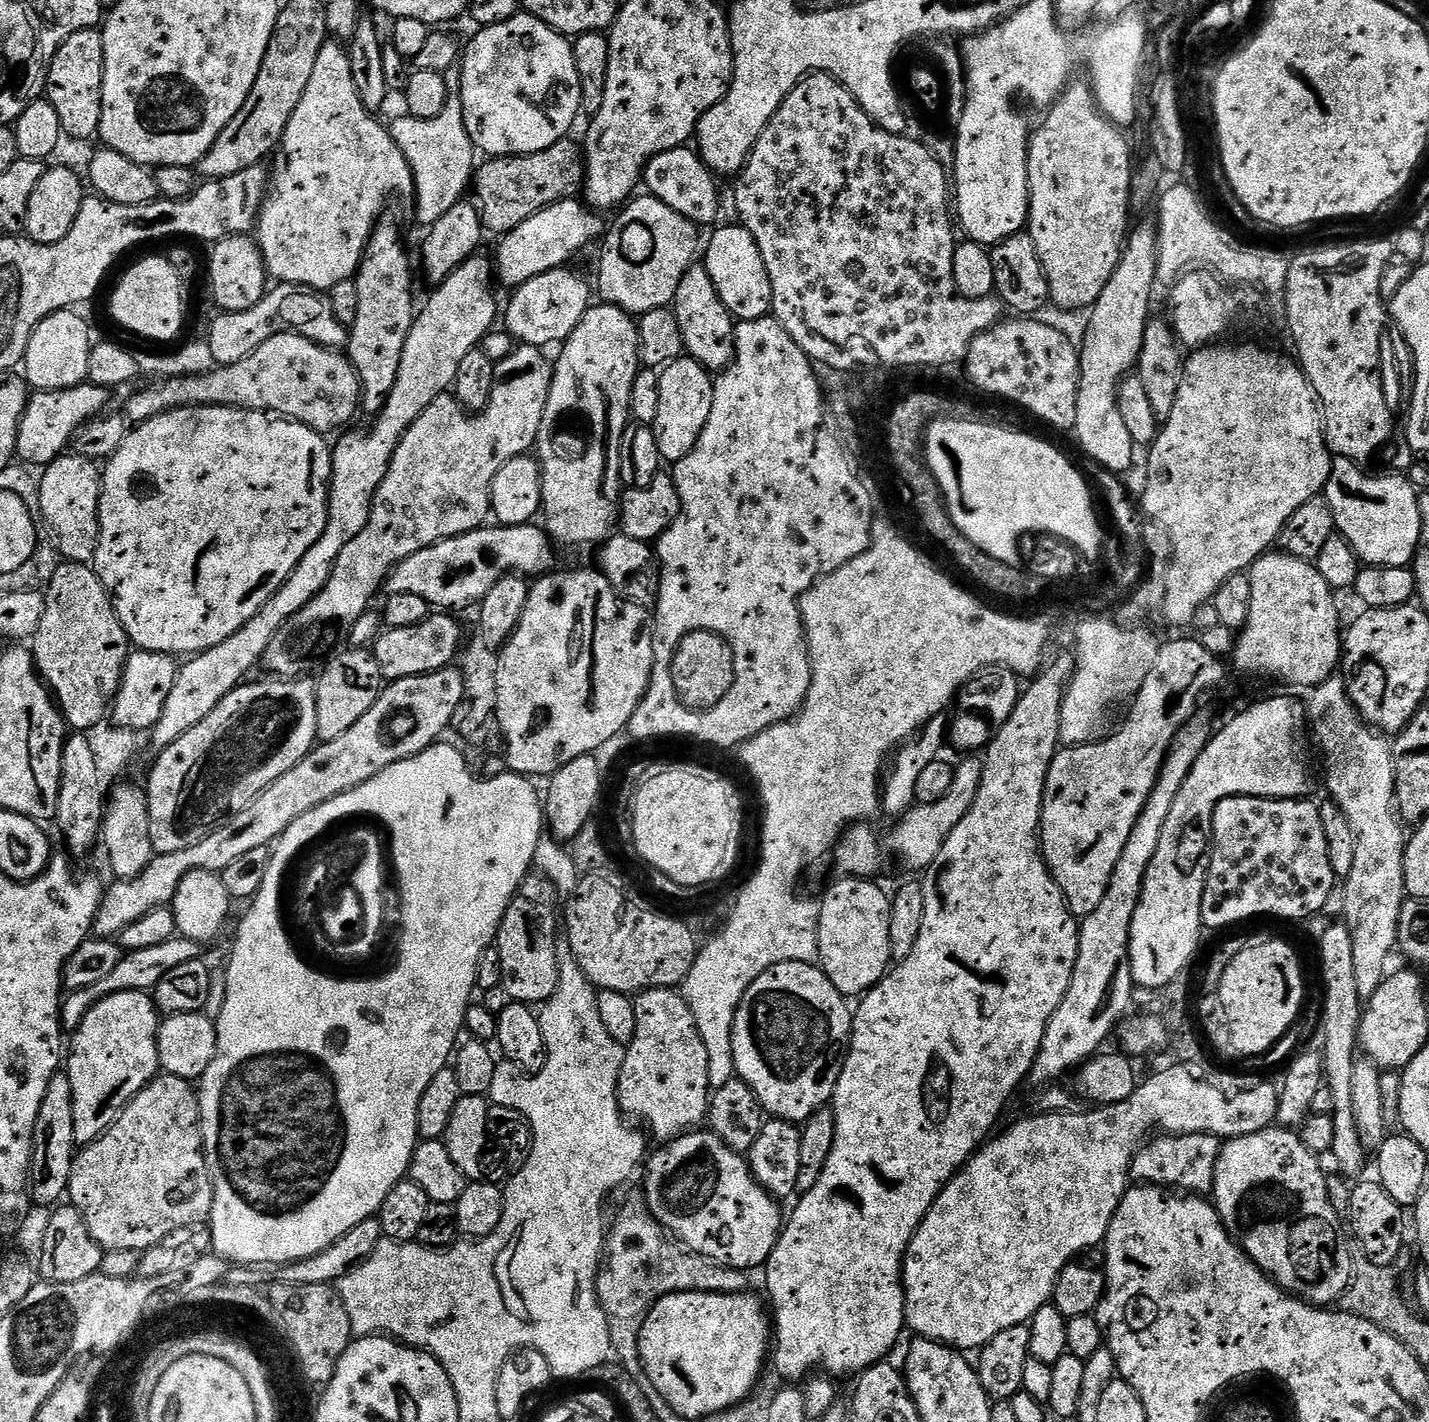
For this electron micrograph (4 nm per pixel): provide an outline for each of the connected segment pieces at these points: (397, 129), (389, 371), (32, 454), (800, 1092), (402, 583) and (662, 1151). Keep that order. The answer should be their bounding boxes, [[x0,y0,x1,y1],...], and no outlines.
[[390,98,477,226],[346,219,414,414],[16,382,109,464],[732,962,853,1125],[386,523,554,610],[643,1130,782,1270]]

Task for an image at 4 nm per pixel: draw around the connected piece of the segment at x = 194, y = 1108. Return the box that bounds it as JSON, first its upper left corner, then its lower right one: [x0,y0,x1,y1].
[66,1074,212,1254]

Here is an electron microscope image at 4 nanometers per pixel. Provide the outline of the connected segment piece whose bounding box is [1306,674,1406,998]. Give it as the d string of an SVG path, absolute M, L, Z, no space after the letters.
M1333 674L1316 685L1306 696L1306 711L1311 735L1320 743L1320 752L1328 756L1324 764L1324 776L1328 779L1328 792L1331 799L1346 814L1346 822L1353 832L1353 868L1343 881L1344 916L1343 923L1348 925L1354 944L1354 978L1358 978L1358 994L1361 998L1373 996L1378 986L1386 978L1384 963L1392 948L1398 944L1398 922L1400 910L1404 905L1404 846L1406 828L1396 810L1396 791L1394 790L1394 766L1392 765L1392 746L1387 735L1381 734L1371 724L1361 720L1358 710L1352 705L1351 698L1339 675Z

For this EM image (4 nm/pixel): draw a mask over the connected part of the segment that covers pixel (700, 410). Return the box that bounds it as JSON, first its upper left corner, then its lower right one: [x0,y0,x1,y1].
[650,354,713,462]

